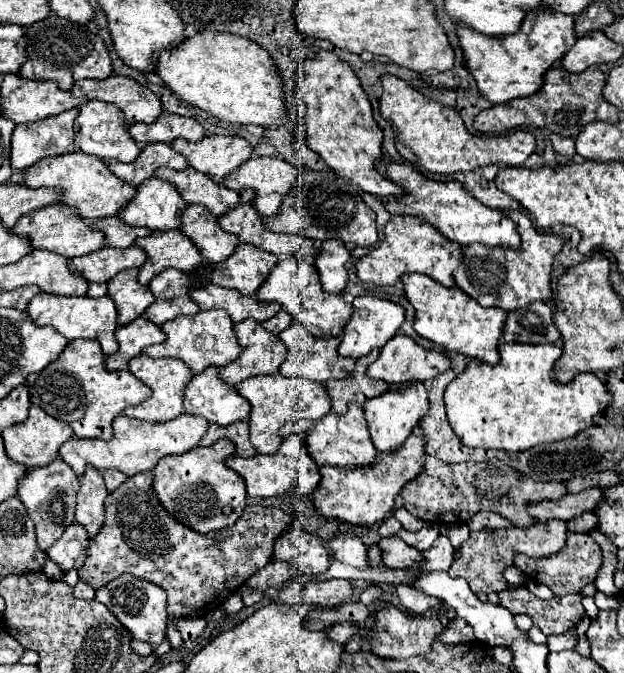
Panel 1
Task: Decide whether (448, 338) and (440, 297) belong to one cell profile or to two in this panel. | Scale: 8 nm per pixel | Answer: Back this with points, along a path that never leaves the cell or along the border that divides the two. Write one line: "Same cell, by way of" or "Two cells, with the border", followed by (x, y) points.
Same cell, by way of (436, 330)

